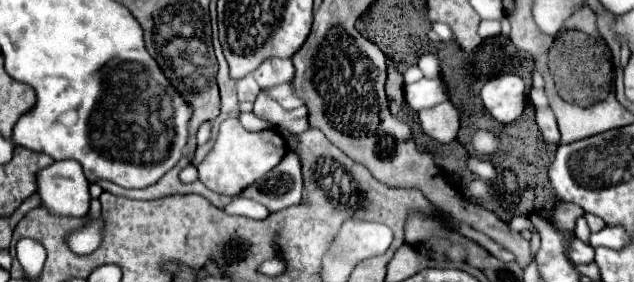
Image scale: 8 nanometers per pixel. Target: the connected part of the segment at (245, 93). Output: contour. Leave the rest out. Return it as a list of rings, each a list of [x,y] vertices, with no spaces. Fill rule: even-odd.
[[[250,74],[238,80],[238,100],[240,102],[244,102],[244,100],[254,102],[256,96],[258,96],[258,92],[260,92],[260,86],[256,84],[256,80]]]

